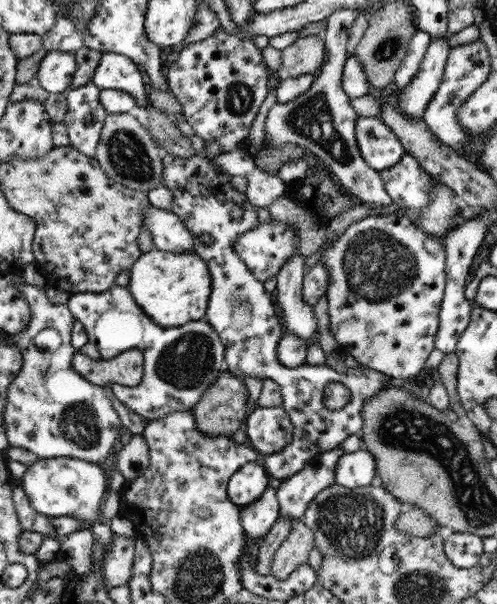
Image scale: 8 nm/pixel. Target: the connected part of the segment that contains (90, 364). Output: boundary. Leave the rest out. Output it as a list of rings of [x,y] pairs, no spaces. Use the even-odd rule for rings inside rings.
[[[136,348],[120,352],[110,360],[102,358],[100,361],[76,353],[71,365],[88,381],[101,386],[120,384],[134,387],[140,383],[144,373],[143,353]]]

